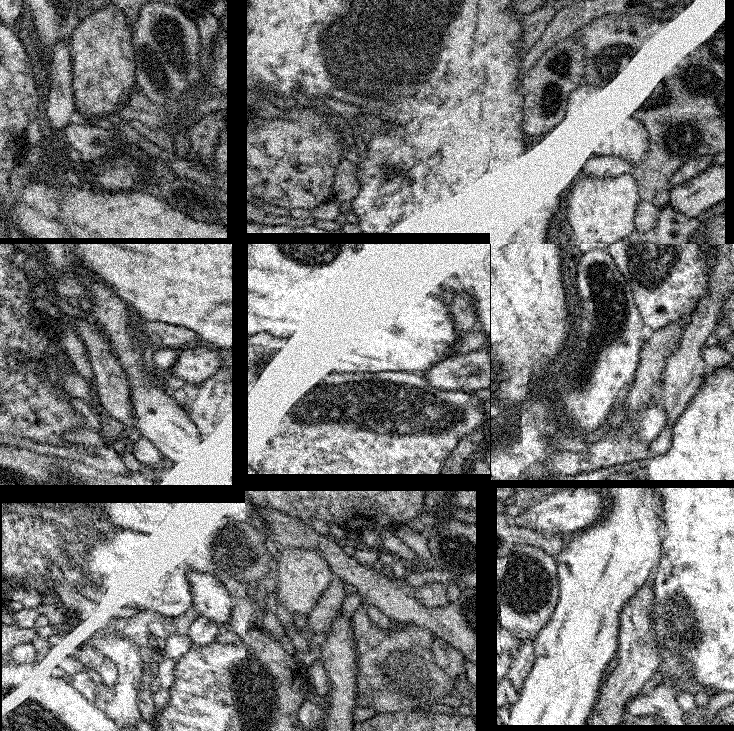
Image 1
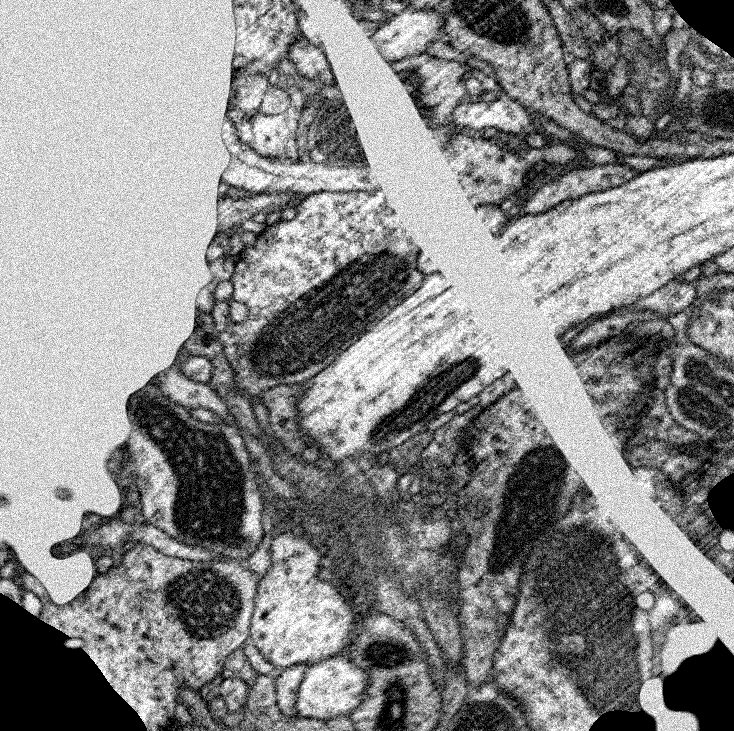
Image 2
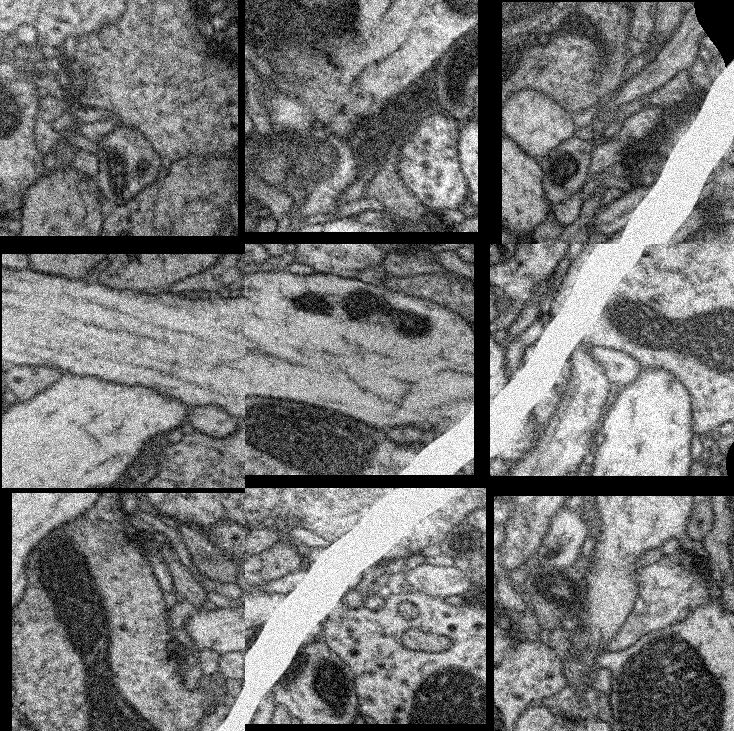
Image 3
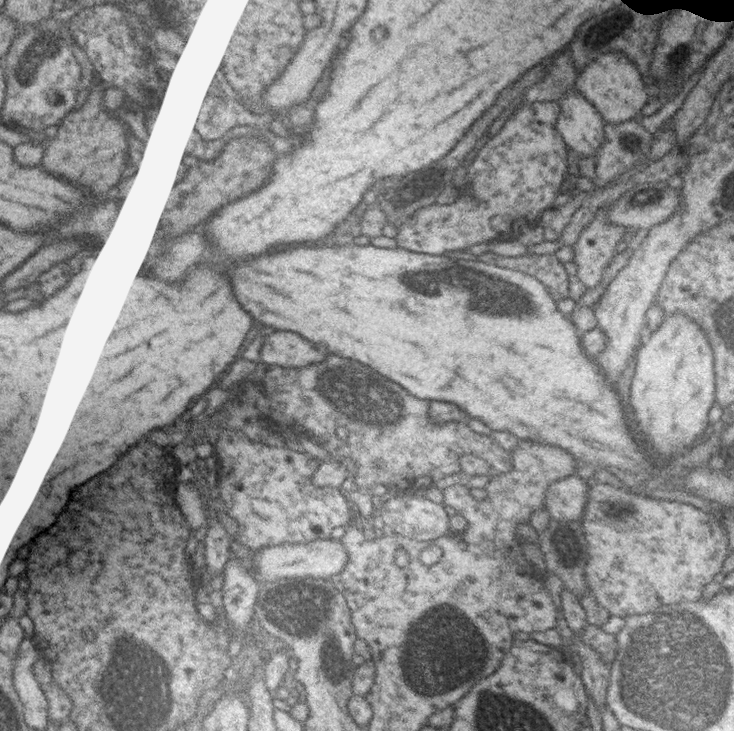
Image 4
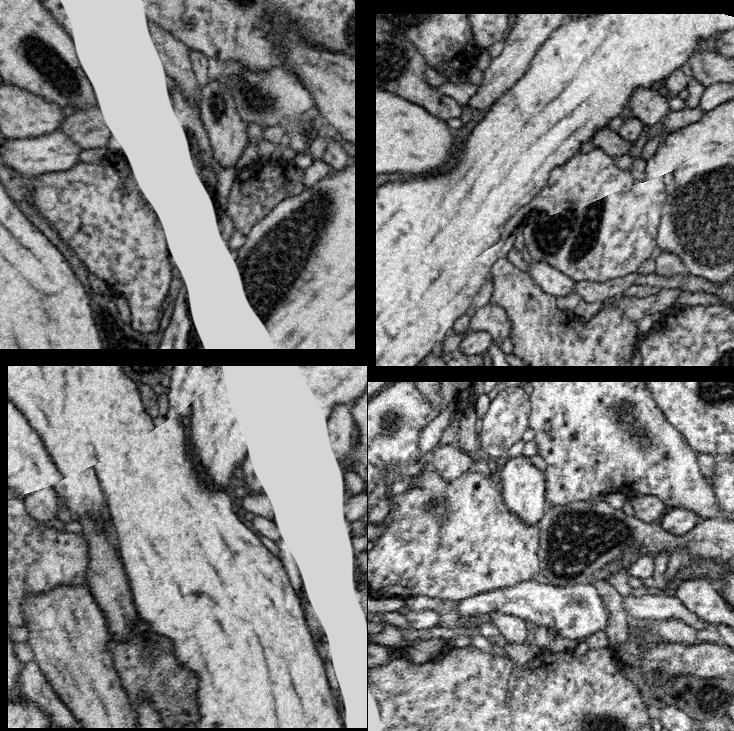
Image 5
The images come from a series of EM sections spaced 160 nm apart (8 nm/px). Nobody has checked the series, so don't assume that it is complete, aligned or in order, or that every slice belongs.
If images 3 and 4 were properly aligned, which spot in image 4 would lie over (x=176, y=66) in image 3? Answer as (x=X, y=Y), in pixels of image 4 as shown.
(x=283, y=22)

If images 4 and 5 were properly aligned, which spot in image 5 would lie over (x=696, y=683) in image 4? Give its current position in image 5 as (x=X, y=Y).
(x=732, y=201)

